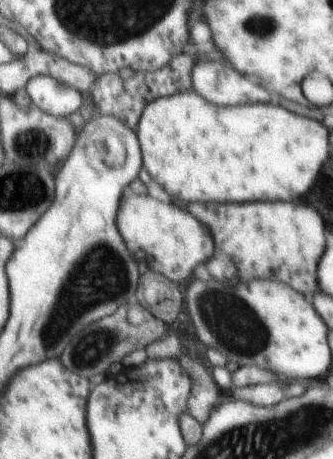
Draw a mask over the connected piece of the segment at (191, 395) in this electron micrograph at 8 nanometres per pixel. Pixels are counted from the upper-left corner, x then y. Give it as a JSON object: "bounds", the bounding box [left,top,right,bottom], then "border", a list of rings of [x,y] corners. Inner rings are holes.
{"bounds":[181,357,217,424],"border":[[[187,357],[181,358],[181,371],[188,377],[190,390],[186,397],[186,411],[189,411],[199,424],[205,423],[211,410],[217,404],[217,388],[209,376],[209,370],[201,362],[193,362]]]}

